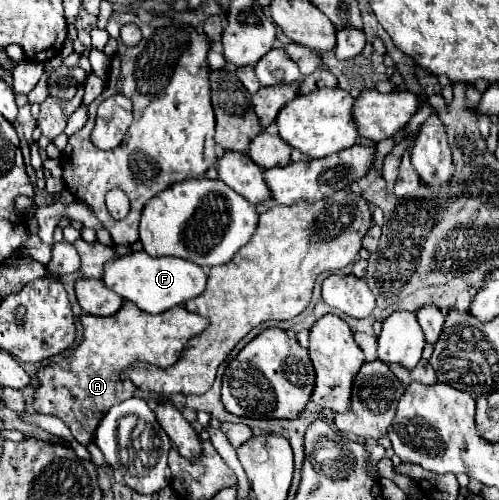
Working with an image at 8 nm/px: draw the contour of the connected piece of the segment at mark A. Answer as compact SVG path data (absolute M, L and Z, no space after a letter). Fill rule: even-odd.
M124 302L116 314L106 318L80 314L80 322L84 326L84 340L66 358L68 372L58 372L58 364L38 370L40 388L36 390L34 408L38 414L58 416L72 430L72 436L84 446L92 442L94 432L108 408L134 395L134 384L129 380L120 380L124 368L136 360L150 362L158 368L172 366L180 358L188 338L202 332L210 324L208 318L188 312L184 306L168 308L160 314L146 314L130 302Z

